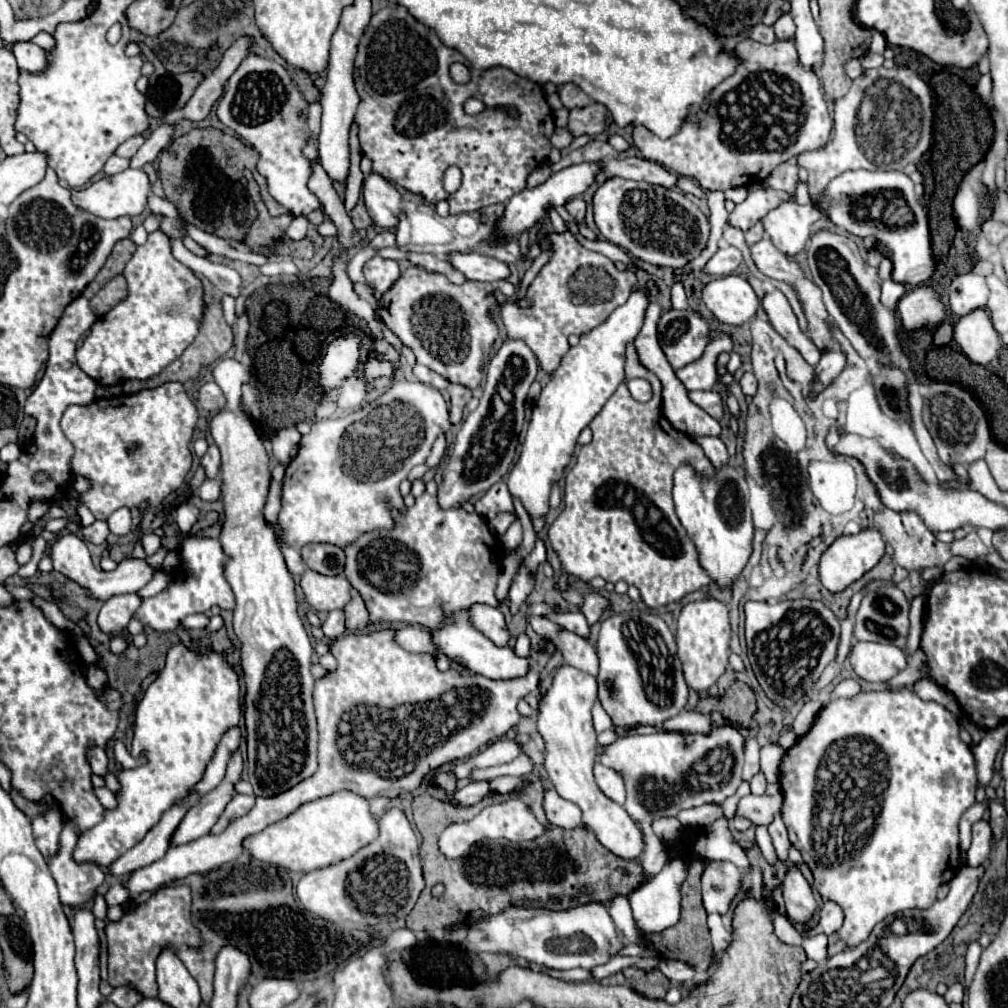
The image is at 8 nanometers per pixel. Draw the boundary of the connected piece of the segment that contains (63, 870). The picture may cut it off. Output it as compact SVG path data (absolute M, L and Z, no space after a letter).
M67 819L61 833L61 851L51 857L49 869L59 887L59 899L63 905L73 909L89 905L97 895L97 889L103 885L105 873L95 865L79 865L73 861L71 853L77 843L75 821Z

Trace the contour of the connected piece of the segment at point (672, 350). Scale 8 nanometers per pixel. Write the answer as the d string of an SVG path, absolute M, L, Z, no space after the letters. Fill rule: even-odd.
M667 311L659 319L659 343L673 369L681 369L703 355L709 341L709 327L693 311Z

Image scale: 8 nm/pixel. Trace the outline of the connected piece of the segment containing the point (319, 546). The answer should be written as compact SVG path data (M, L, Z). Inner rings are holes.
M311 543L301 549L303 561L307 563L309 569L321 573L321 575L343 575L345 567L345 551L337 545L329 543Z

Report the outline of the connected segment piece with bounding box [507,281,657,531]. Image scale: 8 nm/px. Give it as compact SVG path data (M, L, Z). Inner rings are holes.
M649 281L643 291L639 289L631 293L627 303L617 307L605 323L585 333L579 345L571 347L569 353L561 359L561 365L553 371L549 383L543 387L539 399L535 401L519 461L507 477L511 495L517 495L523 501L535 531L543 529L545 513L549 511L551 483L561 479L567 463L571 461L581 429L587 427L589 421L601 411L615 389L625 383L625 345L635 341L637 333L641 331L645 309L653 293L657 293L657 285Z

